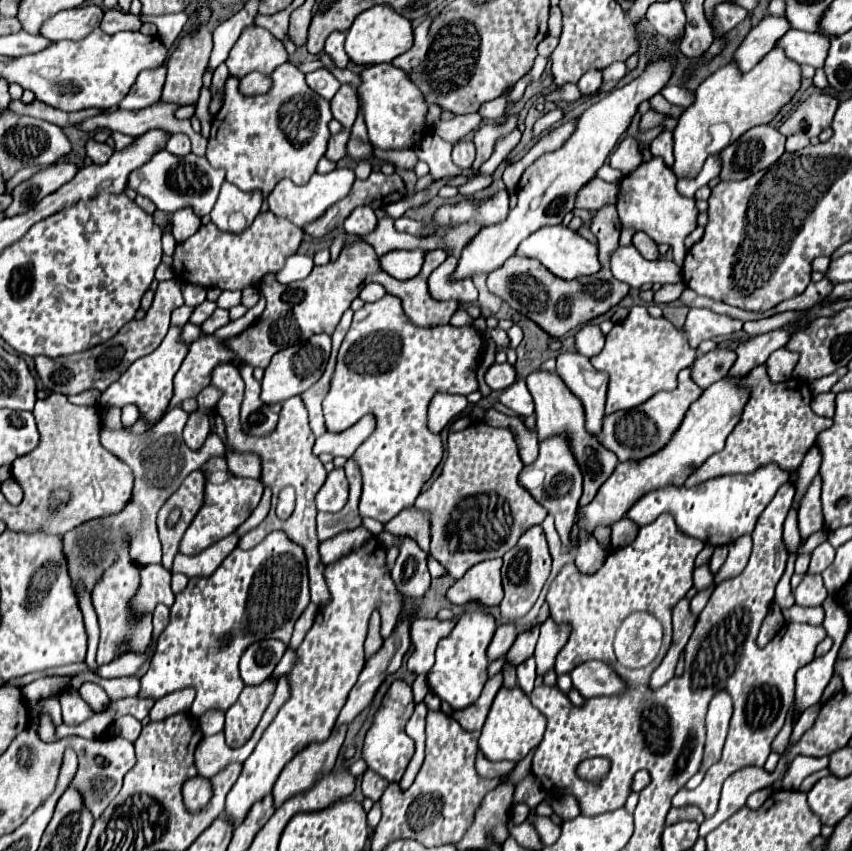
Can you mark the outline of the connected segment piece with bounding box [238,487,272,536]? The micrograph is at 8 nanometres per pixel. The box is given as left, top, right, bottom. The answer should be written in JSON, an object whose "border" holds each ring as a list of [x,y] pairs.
{"border":[[[265,487],[258,506],[252,511],[252,516],[238,528],[238,534],[240,534],[240,536],[244,536],[244,534],[250,532],[252,528],[256,528],[256,526],[266,518],[271,506],[271,497],[271,490]]]}

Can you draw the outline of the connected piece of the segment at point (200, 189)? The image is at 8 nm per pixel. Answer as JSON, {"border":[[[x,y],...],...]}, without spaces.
{"border":[[[166,150],[156,152],[154,158],[150,158],[150,162],[146,162],[138,170],[134,170],[128,178],[128,186],[136,194],[150,198],[158,210],[176,212],[180,208],[190,206],[194,210],[194,214],[200,218],[210,214],[210,210],[218,198],[222,182],[224,182],[222,170],[212,168],[206,158],[200,158],[196,154],[188,154],[188,156],[178,158]]]}

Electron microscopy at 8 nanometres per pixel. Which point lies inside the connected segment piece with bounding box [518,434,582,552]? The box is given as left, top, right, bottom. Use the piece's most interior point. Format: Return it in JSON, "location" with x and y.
{"location":[554,480]}

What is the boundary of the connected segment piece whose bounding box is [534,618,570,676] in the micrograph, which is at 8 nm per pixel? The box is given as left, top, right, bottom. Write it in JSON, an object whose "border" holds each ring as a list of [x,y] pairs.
{"border":[[[548,618],[542,626],[540,626],[540,638],[536,644],[536,668],[538,674],[544,676],[552,666],[554,660],[558,656],[558,652],[562,650],[562,646],[566,644],[570,636],[570,626],[568,624],[556,624],[552,618]]]}

